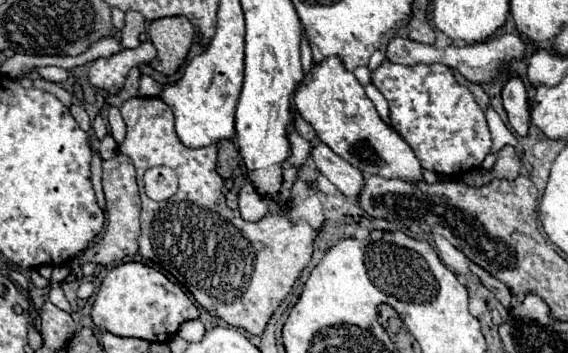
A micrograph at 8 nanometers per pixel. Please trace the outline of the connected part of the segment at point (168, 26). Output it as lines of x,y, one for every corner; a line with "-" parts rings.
162,17
150,23
148,39
158,51
152,67
164,75
174,75
194,41
194,27
186,17

